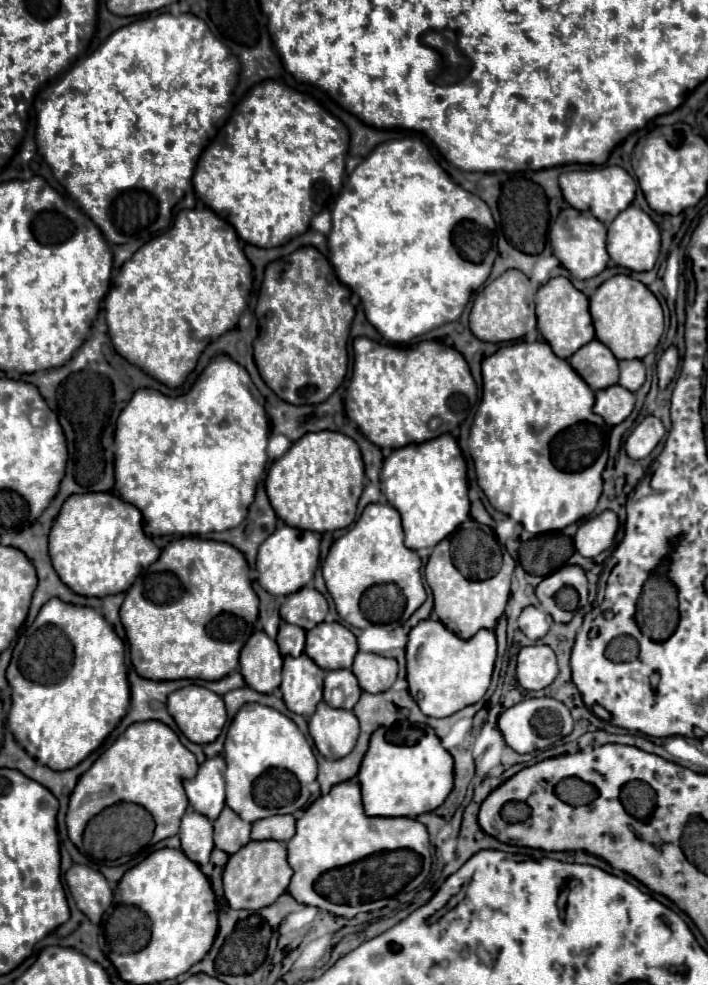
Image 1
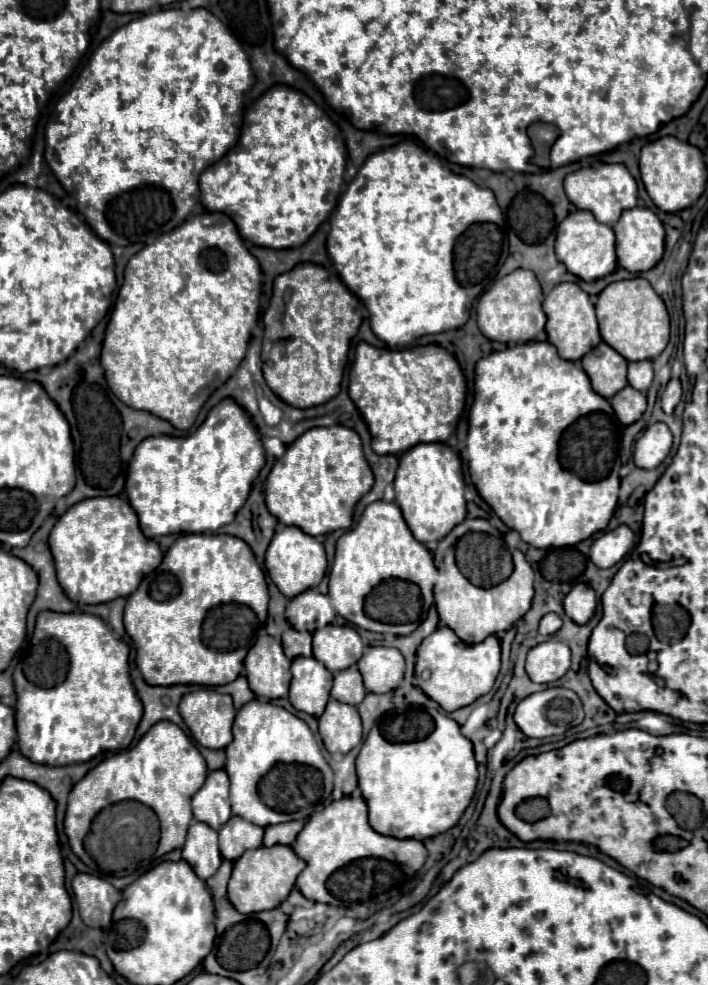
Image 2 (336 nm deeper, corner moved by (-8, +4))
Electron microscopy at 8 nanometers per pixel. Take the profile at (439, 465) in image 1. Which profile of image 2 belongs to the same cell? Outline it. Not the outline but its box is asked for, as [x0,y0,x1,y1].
[395,444,465,542]

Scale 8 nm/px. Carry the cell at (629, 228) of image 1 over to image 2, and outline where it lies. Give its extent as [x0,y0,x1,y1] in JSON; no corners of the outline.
[613,208,665,272]

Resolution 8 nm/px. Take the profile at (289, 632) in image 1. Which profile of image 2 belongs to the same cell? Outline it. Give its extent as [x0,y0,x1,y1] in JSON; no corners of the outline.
[283,628,313,660]

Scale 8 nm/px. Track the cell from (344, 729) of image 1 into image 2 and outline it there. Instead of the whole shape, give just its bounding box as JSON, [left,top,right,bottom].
[319,700,361,754]

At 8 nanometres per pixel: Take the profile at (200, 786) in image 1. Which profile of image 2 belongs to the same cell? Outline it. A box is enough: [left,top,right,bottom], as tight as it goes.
[191,770,231,830]

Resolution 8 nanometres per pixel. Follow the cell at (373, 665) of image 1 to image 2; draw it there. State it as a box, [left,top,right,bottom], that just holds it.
[357,646,405,694]

